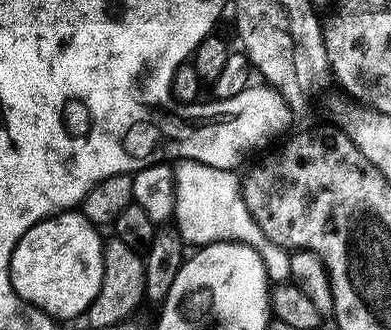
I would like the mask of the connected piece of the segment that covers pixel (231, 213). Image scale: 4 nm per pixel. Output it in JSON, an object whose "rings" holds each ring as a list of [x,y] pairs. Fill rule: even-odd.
{"rings":[[[182,160],[174,172],[174,207],[172,218],[176,223],[178,235],[183,243],[201,248],[211,242],[240,242],[250,246],[260,256],[266,266],[266,273],[276,280],[290,277],[290,254],[276,245],[252,220],[248,208],[242,199],[240,178],[234,170],[206,166],[204,163]],[[275,277],[275,278],[274,278]]]}

